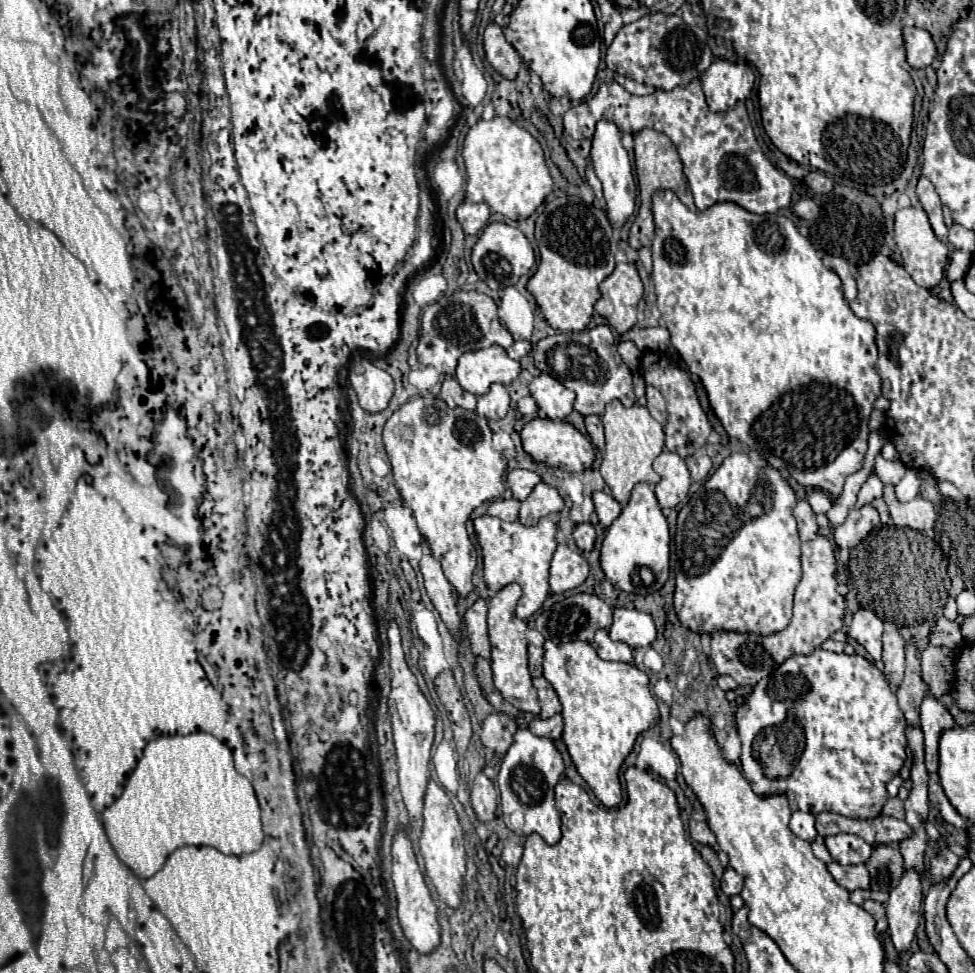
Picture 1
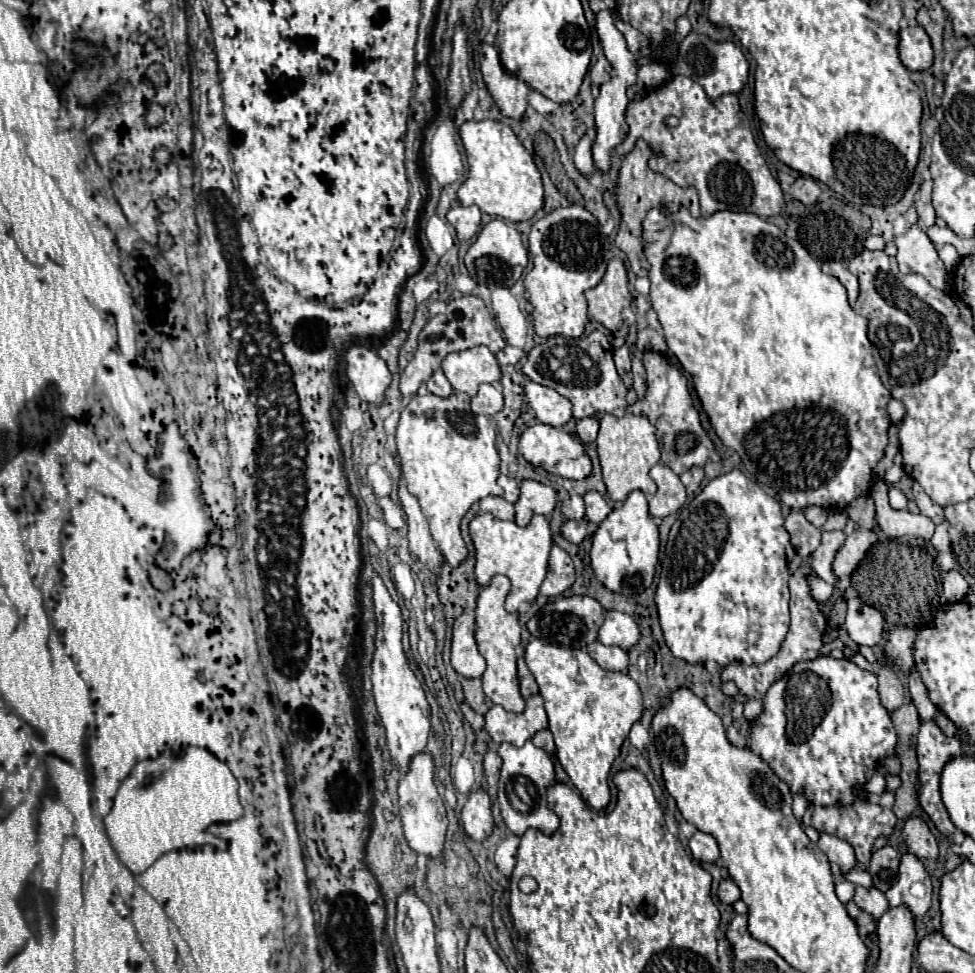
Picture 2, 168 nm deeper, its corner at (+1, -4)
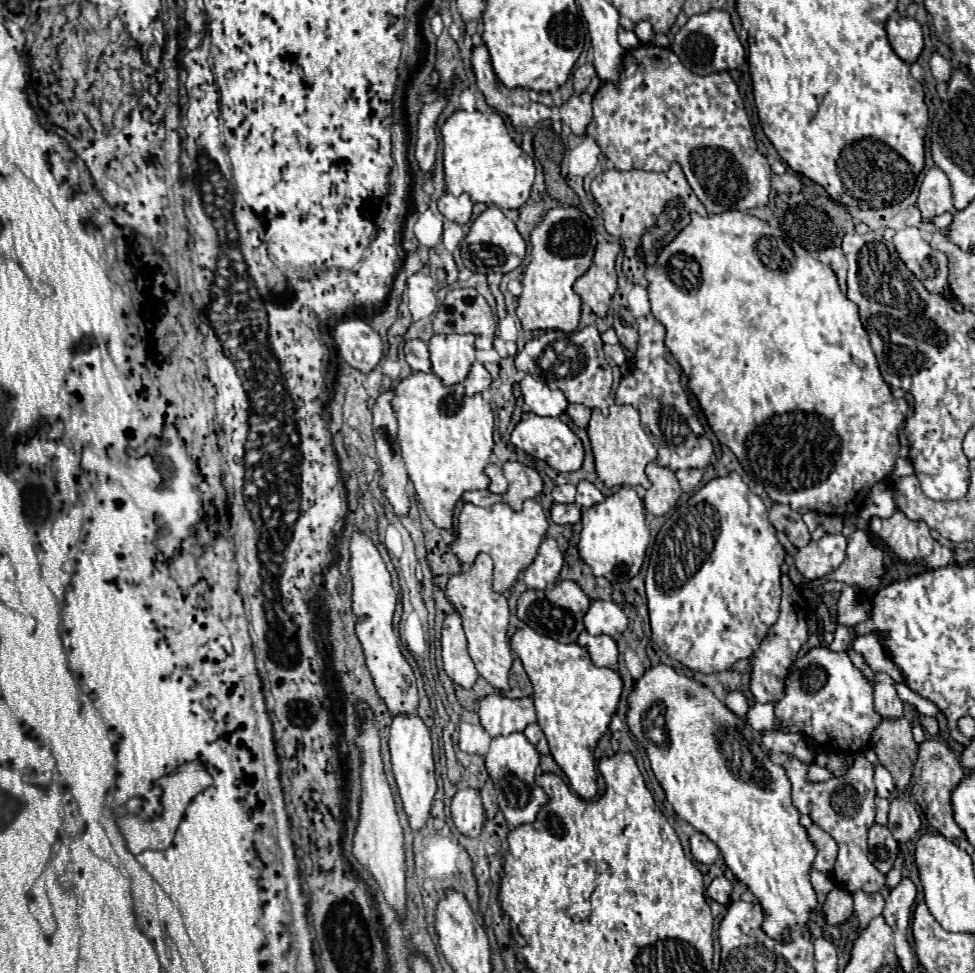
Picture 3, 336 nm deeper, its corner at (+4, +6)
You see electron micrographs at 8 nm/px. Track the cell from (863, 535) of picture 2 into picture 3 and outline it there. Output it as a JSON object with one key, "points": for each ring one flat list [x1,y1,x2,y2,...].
{"points":[[856,529,848,539,848,549,842,565,828,577,814,583,814,587,822,587,828,579,834,579,854,585,860,591,870,591,876,587,876,579,880,579,880,575,884,575,882,551,868,531]]}

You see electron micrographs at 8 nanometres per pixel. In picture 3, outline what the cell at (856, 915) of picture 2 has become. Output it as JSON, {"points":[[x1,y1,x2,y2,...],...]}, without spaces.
{"points":[[834,887,826,901,824,901,824,913,828,919,828,925,832,929,840,927,844,921,848,921,854,915,852,909,852,895,844,887]]}

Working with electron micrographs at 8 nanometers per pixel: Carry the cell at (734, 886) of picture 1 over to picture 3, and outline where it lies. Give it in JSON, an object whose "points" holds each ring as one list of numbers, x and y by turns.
{"points":[[716,877,710,885,708,885,708,889,706,889,706,893,714,899,714,901,718,901,718,903,728,903,730,901,730,895,732,895,732,883,726,879,726,877]]}

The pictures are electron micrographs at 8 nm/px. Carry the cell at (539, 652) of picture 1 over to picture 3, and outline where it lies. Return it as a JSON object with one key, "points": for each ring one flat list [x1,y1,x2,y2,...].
{"points":[[516,657,514,665,510,669,510,691,506,691,504,695,516,699,516,697,530,697,532,695,532,683,522,667,522,661]]}

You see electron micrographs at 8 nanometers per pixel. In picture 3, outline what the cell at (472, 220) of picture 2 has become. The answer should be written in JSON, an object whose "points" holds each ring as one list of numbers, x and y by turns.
{"points":[[444,193,440,199,438,199,438,211,458,223,458,225,464,225,470,221,472,217,472,201,468,195,450,195,450,193]]}

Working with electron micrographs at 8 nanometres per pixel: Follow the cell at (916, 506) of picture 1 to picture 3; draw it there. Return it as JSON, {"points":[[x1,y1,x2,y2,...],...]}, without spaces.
{"points":[[896,511,892,517,888,519,880,519,880,517,872,517,870,521,870,531,878,537,882,537,890,547,892,547,895,555,904,562,912,562,914,560,924,560,929,555,934,555,934,547,938,547,936,543,932,545,932,553,924,554,920,550,920,539,928,539,930,537,930,529,924,521,912,521,908,519,902,511]]}

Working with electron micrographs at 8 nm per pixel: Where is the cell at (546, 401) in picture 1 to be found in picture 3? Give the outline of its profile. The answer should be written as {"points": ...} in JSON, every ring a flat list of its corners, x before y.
{"points":[[526,375,520,381,520,389,522,389,524,403,530,407,530,411,534,415,560,417,568,407,564,391,560,391,560,389,552,391,544,381,540,381,532,375]]}

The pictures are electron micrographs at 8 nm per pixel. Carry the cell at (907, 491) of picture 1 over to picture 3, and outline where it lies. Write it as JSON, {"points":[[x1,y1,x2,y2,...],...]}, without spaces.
{"points":[[876,483,864,503,864,507,860,509,860,517,862,519,870,519,872,515,880,515,880,517,888,517,896,511,894,505,894,493,890,489,888,483]]}

